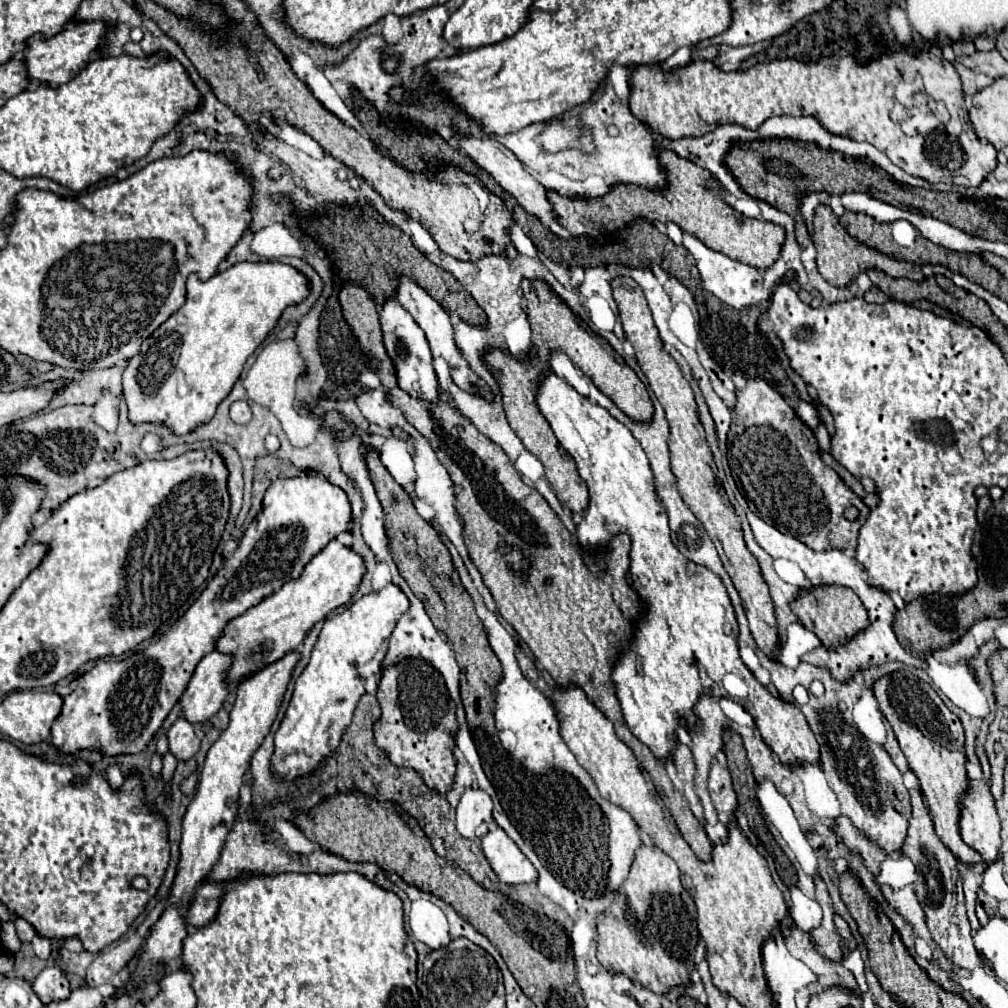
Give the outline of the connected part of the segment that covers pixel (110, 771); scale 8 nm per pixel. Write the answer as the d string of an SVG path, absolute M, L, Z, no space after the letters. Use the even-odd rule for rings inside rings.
M109 766L109 768L107 768L107 782L109 782L109 786L111 786L115 792L119 792L119 790L123 788L125 778L123 778L123 774L121 774L121 770L119 770L117 766Z

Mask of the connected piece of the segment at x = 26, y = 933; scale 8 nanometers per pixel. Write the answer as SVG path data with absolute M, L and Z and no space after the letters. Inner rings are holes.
M17 918L17 920L15 920L15 926L17 926L17 936L21 938L21 942L31 942L33 936L37 934L35 928L33 928L29 922L25 922L23 918Z

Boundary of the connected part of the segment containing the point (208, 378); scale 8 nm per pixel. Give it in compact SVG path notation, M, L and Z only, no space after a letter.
M239 262L225 272L211 276L207 282L199 282L197 276L191 274L187 278L185 304L143 340L139 354L127 362L123 372L123 396L127 400L129 420L133 424L165 424L177 436L207 424L215 416L217 406L233 390L247 358L275 328L281 312L287 306L301 302L307 294L307 278L295 268L279 262Z

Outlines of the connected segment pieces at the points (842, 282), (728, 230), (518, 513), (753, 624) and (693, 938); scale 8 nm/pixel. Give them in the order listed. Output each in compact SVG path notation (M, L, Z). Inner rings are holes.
M819 204L817 210L815 210L815 216L813 216L813 232L811 232L811 240L815 244L815 250L817 250L817 266L819 266L819 274L833 286L837 288L843 288L843 286L849 286L849 282L855 278L855 274L867 270L867 268L877 268L893 278L911 278L911 280L923 280L923 272L921 272L921 266L919 264L913 264L913 262L905 262L905 260L895 260L895 258L889 258L887 254L881 254L877 252L875 248L869 248L865 244L861 244L855 236L851 236L841 224L839 224L839 218L835 216L835 212L825 206L825 204Z
M655 146L659 156L659 168L665 172L667 186L659 190L649 190L635 184L615 184L611 190L597 198L567 198L555 190L547 190L547 200L553 208L557 224L567 228L573 236L599 236L611 234L631 222L633 218L659 220L659 222L675 222L681 230L697 236L705 246L717 250L733 260L755 266L759 270L769 268L781 250L781 242L785 240L785 230L777 224L759 218L747 218L741 212L735 212L729 204L717 198L719 184L713 176L695 166L691 160L677 156L673 150L663 150Z
M345 282L339 292L339 304L353 336L357 338L357 344L365 354L367 366L379 376L381 384L389 388L387 402L401 410L405 420L431 442L439 462L447 468L455 484L455 508L463 526L465 546L473 564L481 572L485 586L493 594L499 614L517 630L521 640L527 642L539 666L547 670L557 684L567 686L573 682L581 686L589 702L613 722L619 740L635 752L637 760L657 786L657 792L665 800L681 836L693 848L697 858L709 860L711 840L707 838L701 822L693 816L685 796L665 774L665 766L661 766L653 752L625 726L617 696L613 694L613 684L609 682L617 654L629 646L631 624L641 612L641 602L615 602L613 598L613 568L619 568L619 586L621 582L623 586L629 586L625 582L631 546L629 536L613 536L605 550L599 552L585 550L549 508L545 498L537 490L523 484L519 472L511 466L501 446L481 434L469 418L461 416L461 412L449 404L449 394L443 388L439 388L439 400L435 404L413 398L399 388L395 364L383 344L373 296L363 286ZM501 546L521 550L521 554L529 560L529 568L515 570L509 566L499 550Z
M615 276L611 280L613 288L613 298L619 308L619 318L625 330L625 338L633 344L637 362L647 376L647 382L651 390L655 392L657 400L661 402L667 422L669 422L669 454L671 454L671 470L677 478L677 490L683 498L683 502L691 508L695 518L703 524L707 530L711 542L715 544L719 558L731 576L741 600L743 600L743 610L751 628L751 634L757 642L757 646L769 656L775 658L775 642L777 642L777 622L775 622L775 612L773 612L773 602L769 598L769 588L765 586L765 580L761 578L761 570L753 554L745 548L743 534L741 534L741 524L737 514L733 512L733 506L729 504L727 498L723 498L723 486L717 482L717 472L715 464L709 452L709 444L705 440L705 430L697 418L697 404L693 400L693 390L683 378L677 362L663 350L661 338L657 334L657 328L653 324L653 318L649 314L645 296L637 282L629 276Z
M641 842L629 878L611 906L597 916L597 960L609 972L621 972L657 994L677 984L685 986L695 968L693 952L699 940L695 920L695 904L681 886L675 860L655 844Z

